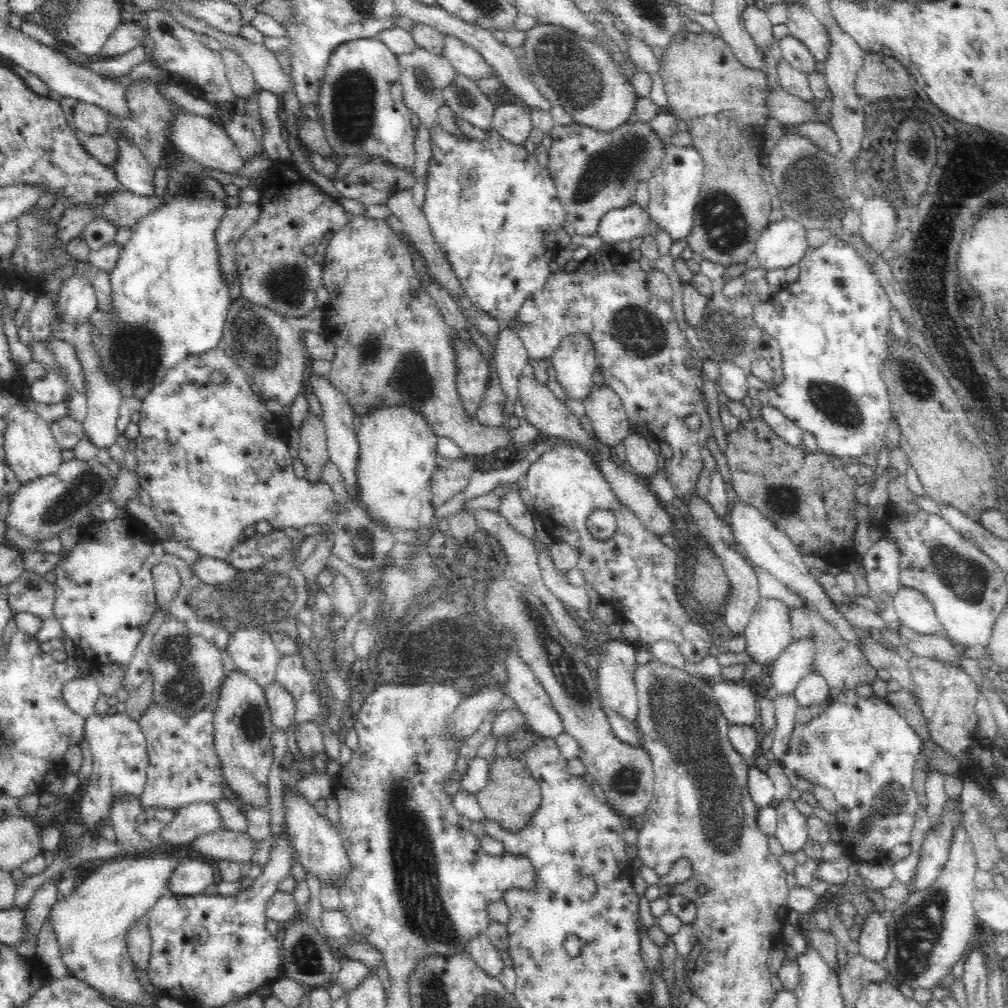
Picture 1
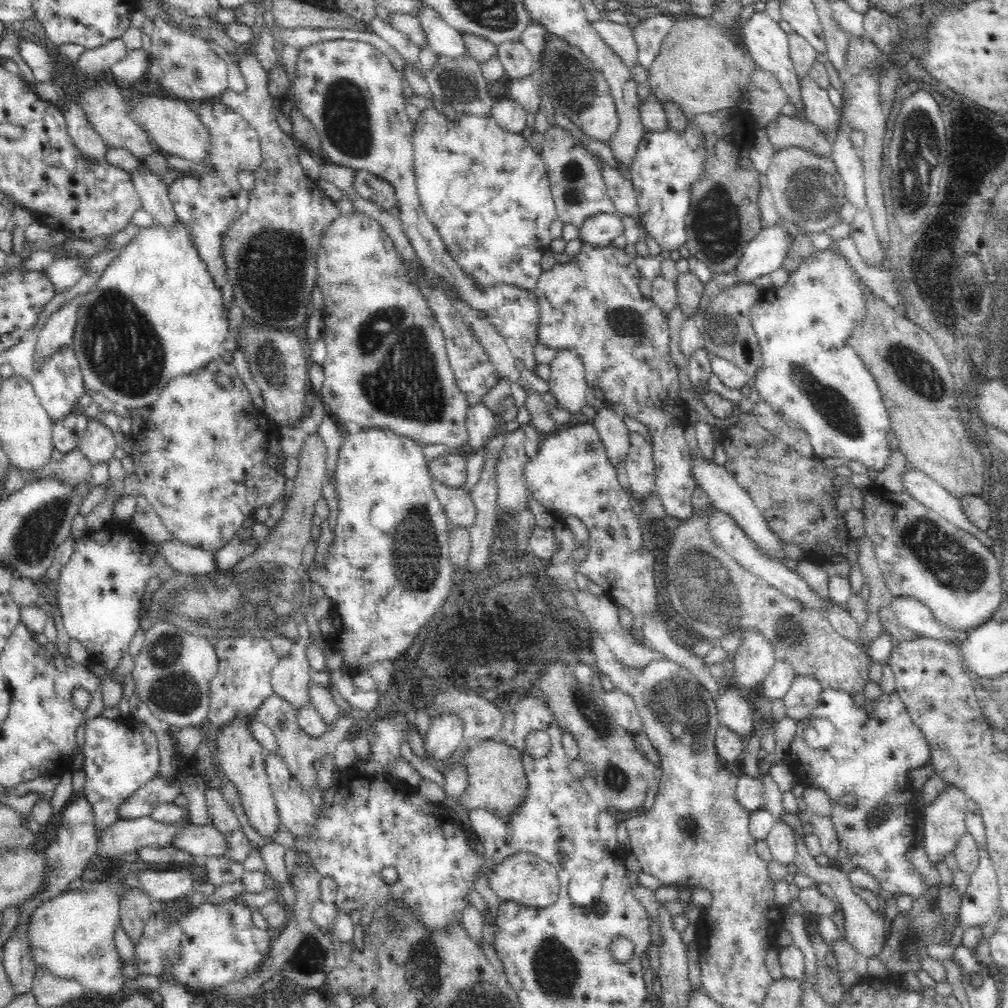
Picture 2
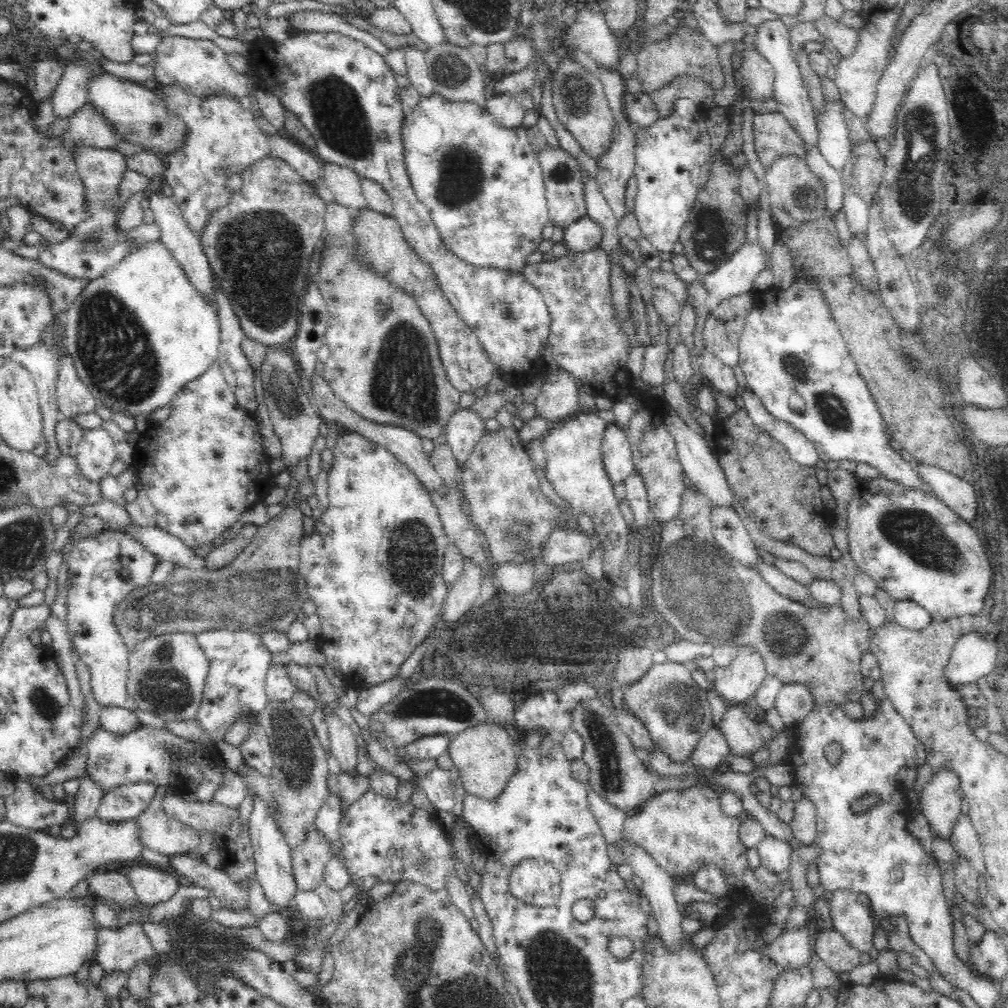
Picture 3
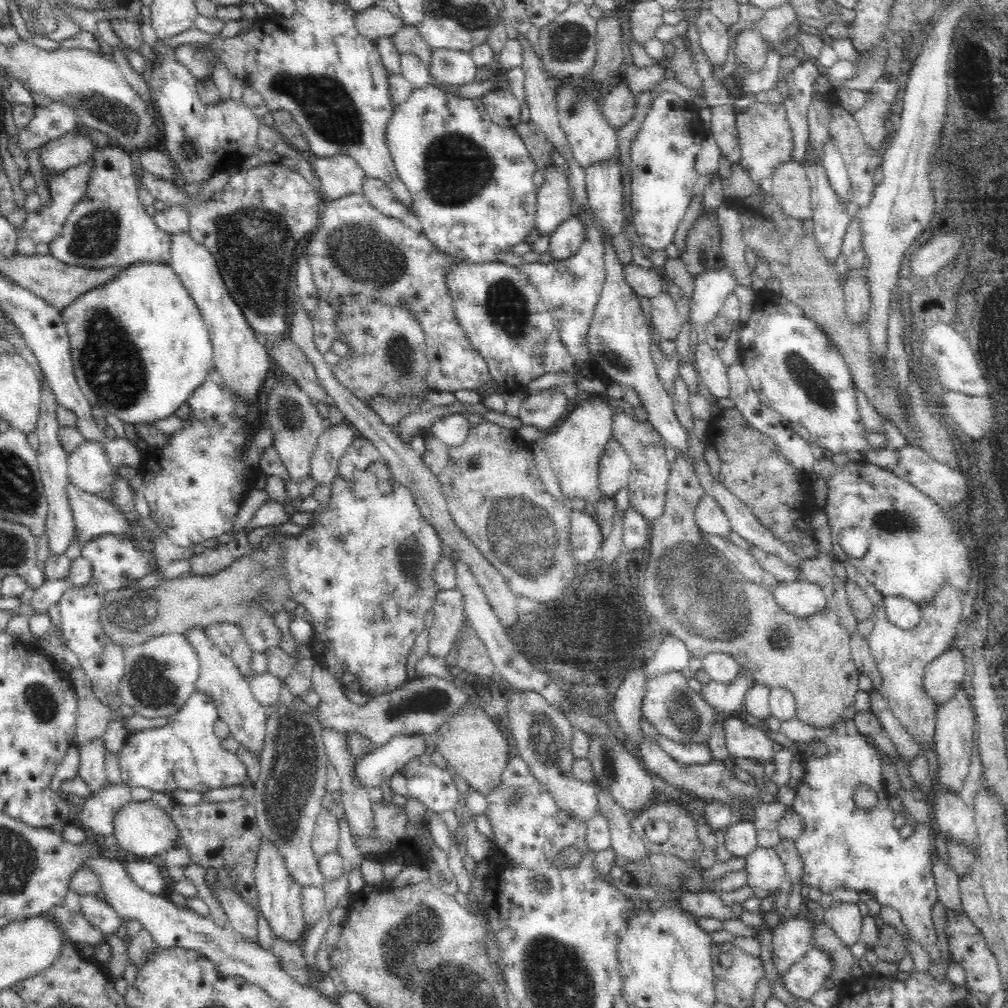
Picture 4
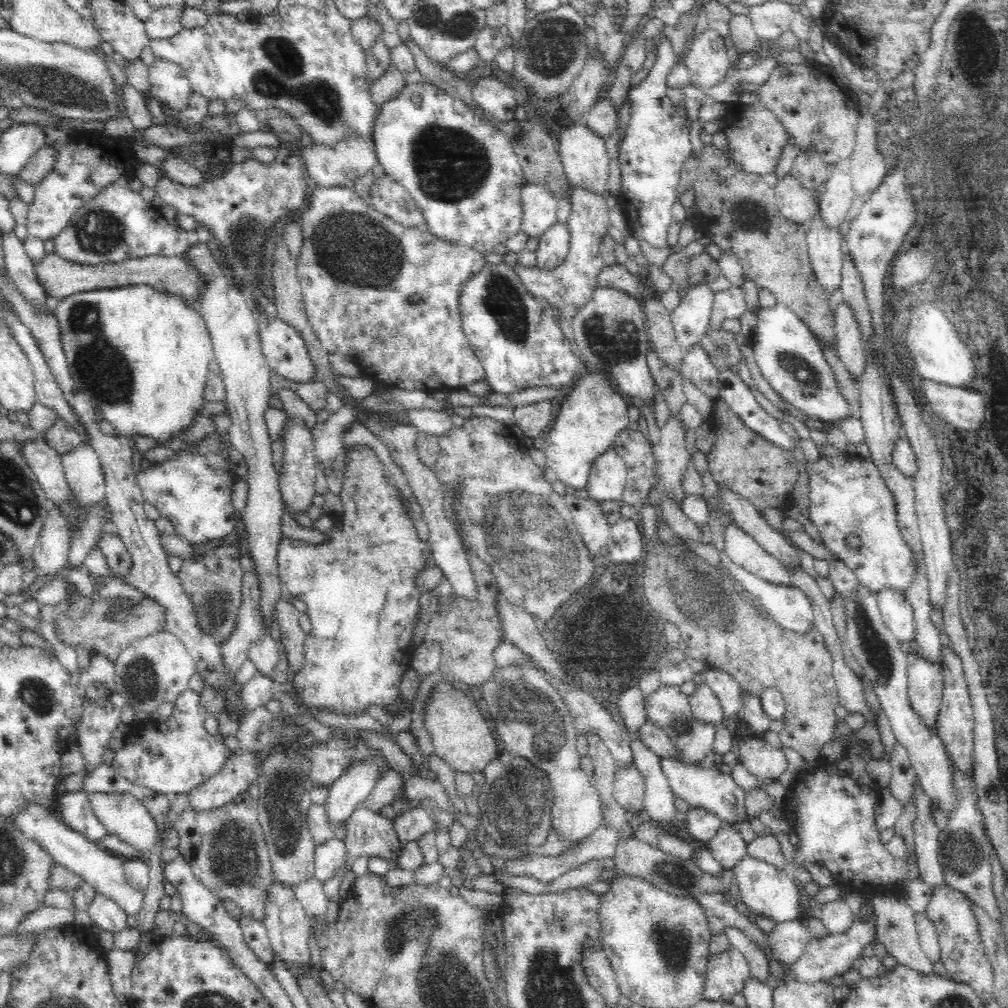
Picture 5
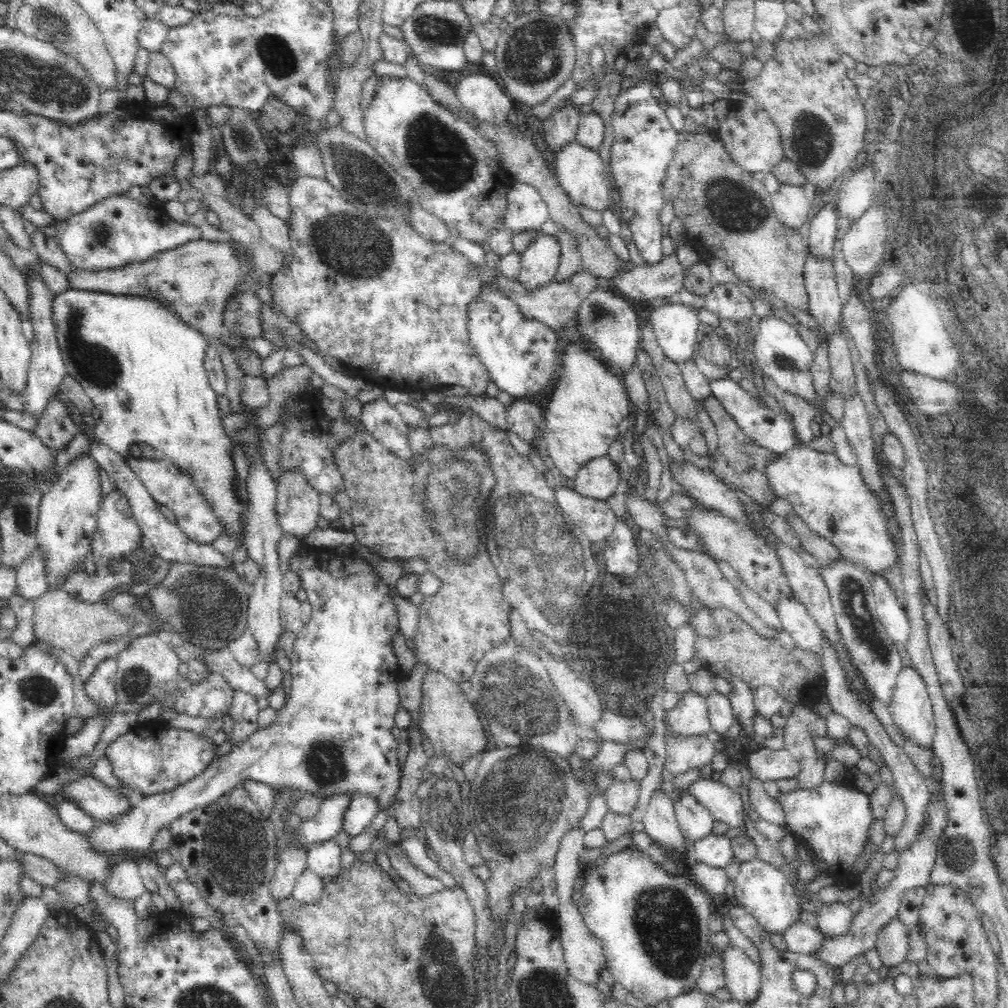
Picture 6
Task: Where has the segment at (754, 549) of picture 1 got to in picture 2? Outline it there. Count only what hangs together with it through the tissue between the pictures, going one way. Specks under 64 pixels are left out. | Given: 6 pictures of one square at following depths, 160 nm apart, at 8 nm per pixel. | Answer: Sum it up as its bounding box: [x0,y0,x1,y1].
[689,446,786,563]

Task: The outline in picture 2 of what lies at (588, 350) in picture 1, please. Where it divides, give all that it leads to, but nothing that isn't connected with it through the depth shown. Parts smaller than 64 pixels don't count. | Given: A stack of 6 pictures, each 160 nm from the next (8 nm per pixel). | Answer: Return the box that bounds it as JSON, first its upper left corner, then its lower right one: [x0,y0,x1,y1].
[547,351,590,417]

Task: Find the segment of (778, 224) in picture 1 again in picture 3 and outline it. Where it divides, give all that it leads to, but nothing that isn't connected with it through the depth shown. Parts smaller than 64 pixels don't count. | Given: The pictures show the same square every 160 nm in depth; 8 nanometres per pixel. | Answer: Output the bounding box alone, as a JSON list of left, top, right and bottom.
[700,239,766,305]

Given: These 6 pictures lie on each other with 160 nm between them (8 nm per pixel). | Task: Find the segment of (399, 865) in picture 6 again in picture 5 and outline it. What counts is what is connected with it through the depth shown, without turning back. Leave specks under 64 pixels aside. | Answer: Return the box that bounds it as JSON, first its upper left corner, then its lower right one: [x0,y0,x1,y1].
[343,804,402,870]

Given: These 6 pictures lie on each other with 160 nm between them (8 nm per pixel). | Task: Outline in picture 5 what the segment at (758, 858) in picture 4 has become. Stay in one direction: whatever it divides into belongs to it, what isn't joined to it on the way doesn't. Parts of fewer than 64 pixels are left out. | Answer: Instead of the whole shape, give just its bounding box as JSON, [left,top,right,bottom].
[733,856,801,924]

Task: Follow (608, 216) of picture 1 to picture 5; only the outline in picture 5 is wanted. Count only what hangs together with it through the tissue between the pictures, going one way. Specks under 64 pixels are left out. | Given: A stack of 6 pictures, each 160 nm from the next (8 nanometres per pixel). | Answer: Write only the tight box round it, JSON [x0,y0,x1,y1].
[536,222,569,270]

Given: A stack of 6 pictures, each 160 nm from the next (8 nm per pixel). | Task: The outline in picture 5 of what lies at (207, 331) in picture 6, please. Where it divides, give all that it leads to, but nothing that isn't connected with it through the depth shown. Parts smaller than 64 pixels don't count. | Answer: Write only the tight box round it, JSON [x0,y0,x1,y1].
[34,253,206,306]

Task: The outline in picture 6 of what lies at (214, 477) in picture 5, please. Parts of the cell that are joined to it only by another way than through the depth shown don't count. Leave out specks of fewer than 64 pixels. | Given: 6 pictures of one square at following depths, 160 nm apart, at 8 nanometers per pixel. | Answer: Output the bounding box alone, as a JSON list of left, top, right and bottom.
[127,456,224,545]

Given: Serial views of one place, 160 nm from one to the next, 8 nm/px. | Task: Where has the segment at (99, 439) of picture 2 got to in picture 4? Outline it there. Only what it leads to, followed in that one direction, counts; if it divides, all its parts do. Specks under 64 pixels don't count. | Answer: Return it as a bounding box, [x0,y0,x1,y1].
[67,440,110,497]

